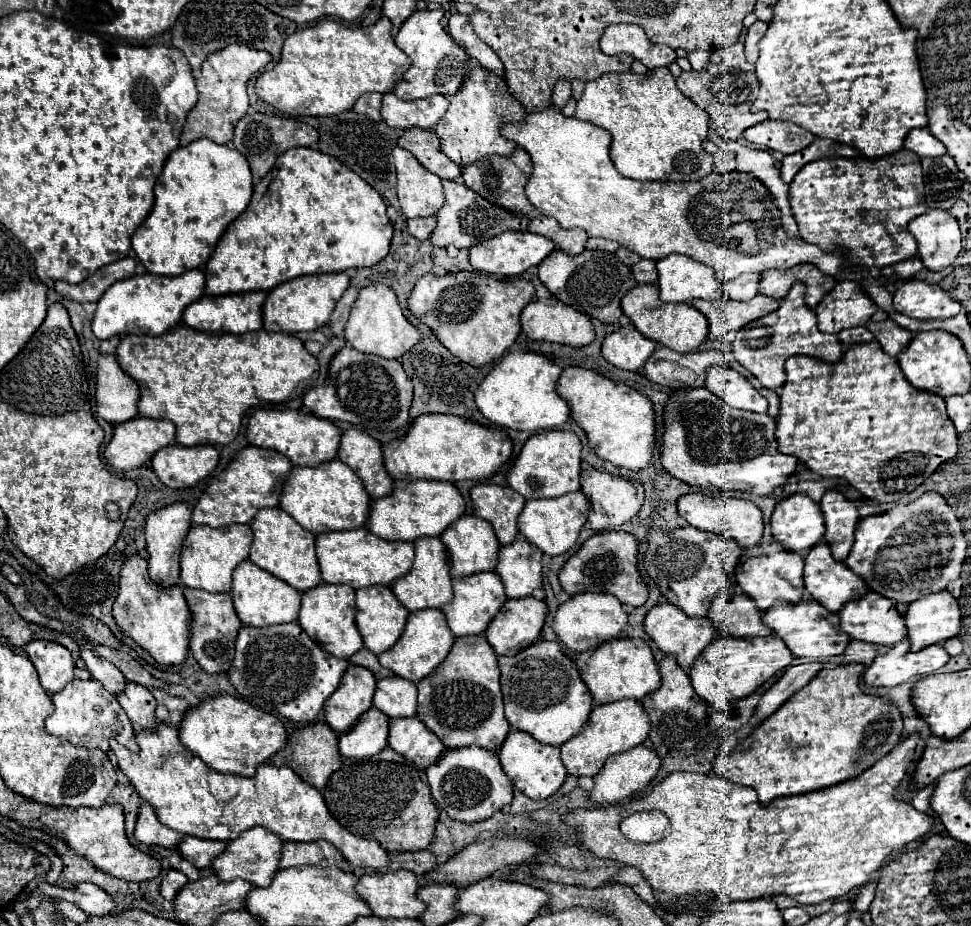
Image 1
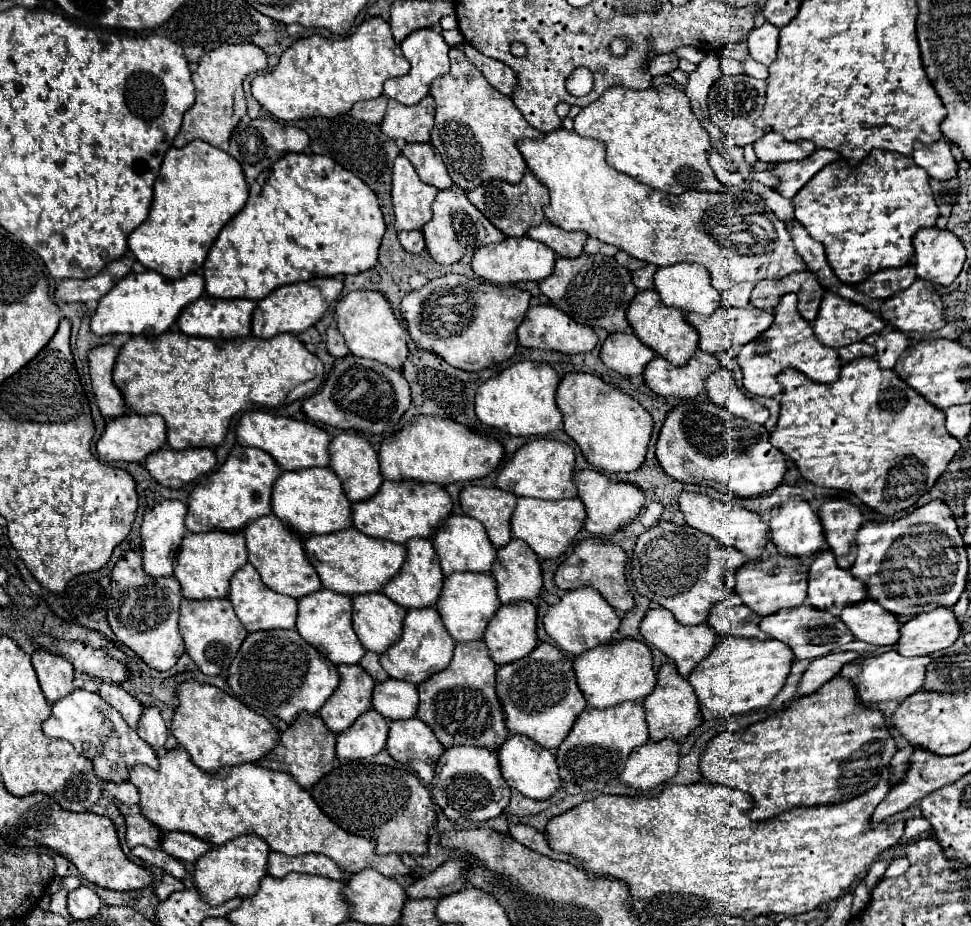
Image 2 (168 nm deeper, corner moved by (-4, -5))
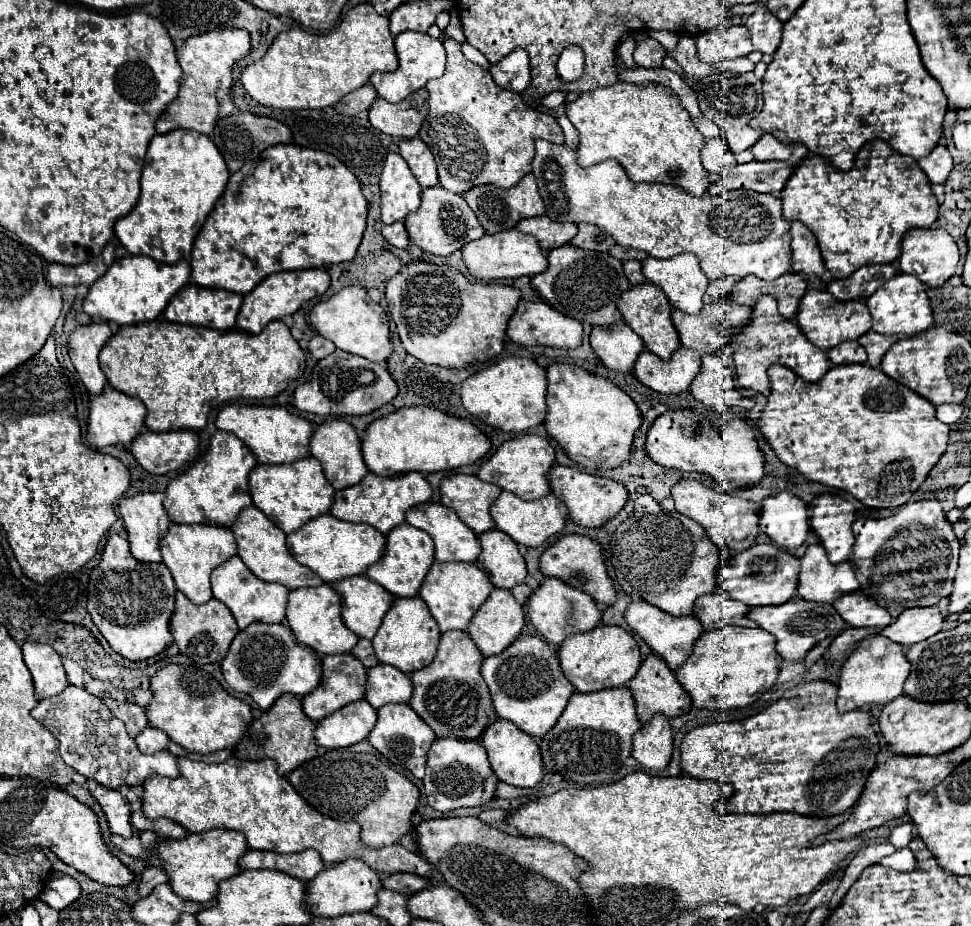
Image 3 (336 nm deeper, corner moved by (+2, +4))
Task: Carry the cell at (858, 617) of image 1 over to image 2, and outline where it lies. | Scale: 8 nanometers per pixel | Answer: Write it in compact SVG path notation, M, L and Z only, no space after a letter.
M864 599L864 603L852 603L840 615L844 625L858 641L866 641L878 647L896 645L900 639L900 623L894 613L886 611L878 601Z

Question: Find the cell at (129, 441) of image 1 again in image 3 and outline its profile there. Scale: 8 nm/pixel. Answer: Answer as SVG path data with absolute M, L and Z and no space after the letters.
M106 384L98 396L90 398L86 440L88 440L88 444L98 446L98 448L112 446L112 444L124 444L128 448L132 438L144 430L144 418L146 418L146 408L144 408L142 400L130 398L130 396L114 390L110 384Z

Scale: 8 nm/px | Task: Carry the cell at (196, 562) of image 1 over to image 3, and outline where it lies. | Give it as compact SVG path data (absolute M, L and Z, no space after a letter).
M170 524L166 536L160 542L160 550L162 562L170 568L176 588L194 604L206 604L212 598L210 572L236 554L232 530L208 524Z

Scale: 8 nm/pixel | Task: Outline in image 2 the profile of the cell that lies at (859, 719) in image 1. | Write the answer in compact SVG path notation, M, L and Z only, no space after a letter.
M836 675L818 691L792 701L780 715L772 715L738 733L716 735L702 755L700 771L710 783L728 785L730 789L748 793L754 799L754 809L748 811L750 819L764 821L790 807L842 803L866 793L882 779L882 771L890 765L894 753L896 741L886 727L884 713L862 705L852 681Z

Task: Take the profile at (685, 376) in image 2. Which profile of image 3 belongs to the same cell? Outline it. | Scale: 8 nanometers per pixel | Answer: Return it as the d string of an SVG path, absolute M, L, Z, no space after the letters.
M678 348L670 362L662 362L656 354L642 350L632 372L644 386L670 396L688 390L700 372L700 366L702 360L696 350Z

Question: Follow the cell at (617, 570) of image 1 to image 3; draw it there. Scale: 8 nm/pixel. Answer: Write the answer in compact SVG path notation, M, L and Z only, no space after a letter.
M566 534L562 536L556 544L548 546L544 550L544 554L540 556L540 572L544 576L554 576L560 578L562 582L566 582L568 586L582 590L586 594L590 594L594 598L596 604L614 604L616 602L616 590L614 584L606 572L606 564L604 564L604 554L598 542L594 542L588 536L578 536L578 534Z

